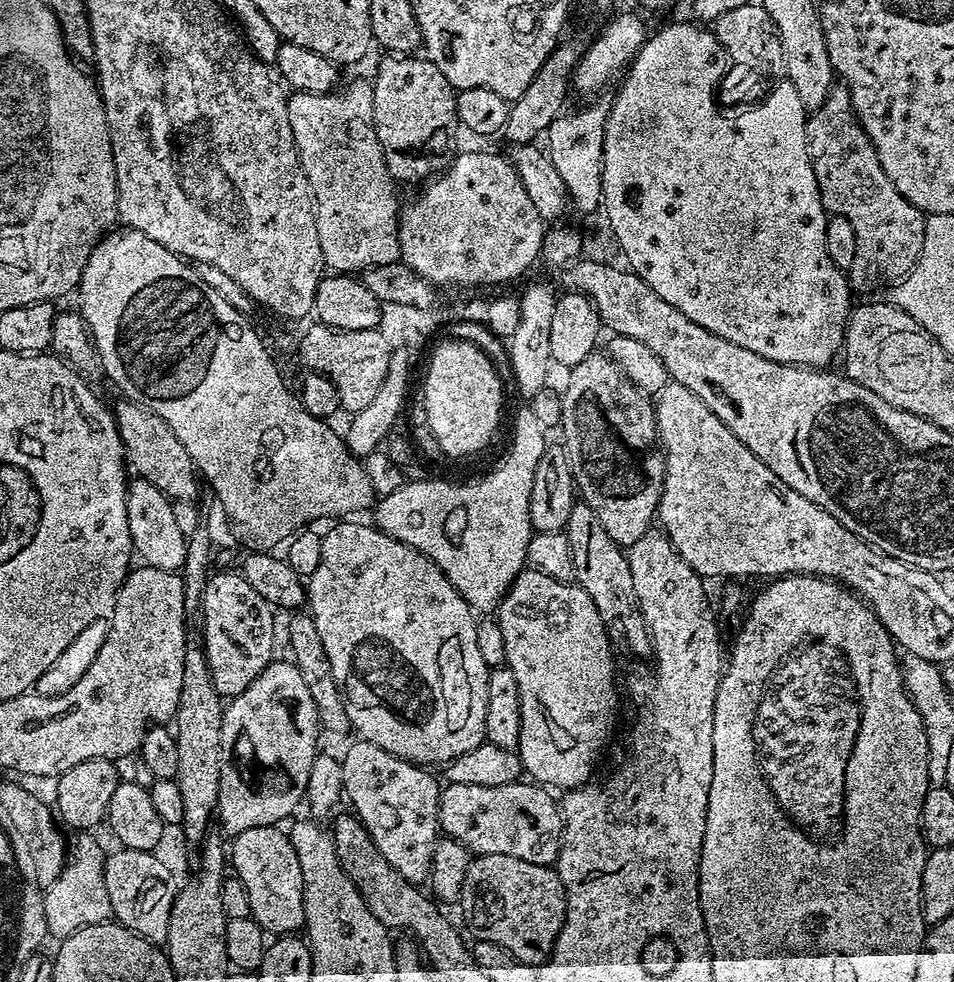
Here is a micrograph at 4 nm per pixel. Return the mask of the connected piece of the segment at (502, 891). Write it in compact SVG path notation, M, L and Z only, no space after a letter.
M511 854L473 855L468 861L466 879L462 881L462 894L458 901L458 909L464 915L463 927L473 932L475 939L485 940L508 951L514 959L539 966L547 960L552 952L554 942L564 925L568 899L555 867L534 862L522 862L522 858L514 858Z

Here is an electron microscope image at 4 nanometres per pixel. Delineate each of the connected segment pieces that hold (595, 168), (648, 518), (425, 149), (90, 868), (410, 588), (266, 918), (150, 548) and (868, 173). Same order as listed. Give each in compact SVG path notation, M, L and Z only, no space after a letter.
M601 94L589 99L581 112L565 111L557 116L546 133L546 151L554 162L554 170L558 170L559 177L568 189L571 203L576 204L580 212L592 212L599 209L603 196L602 166L604 165L604 127L612 109L613 97Z
M593 354L587 356L582 362L578 362L572 369L568 385L562 389L561 400L561 418L558 432L564 435L562 447L568 456L568 465L572 471L572 483L576 486L579 499L586 506L590 506L590 510L594 510L594 514L598 514L598 522L602 522L602 527L606 529L606 534L610 534L610 538L614 538L614 542L619 544L621 549L627 550L632 547L634 542L638 542L638 538L642 538L653 527L654 521L658 516L658 507L660 505L660 495L664 492L664 459L657 448L656 435L656 414L654 404L651 399L640 389L625 379L617 370L616 364L608 359L604 354Z
M388 54L376 68L376 77L371 77L372 101L374 102L374 130L378 134L378 142L382 146L384 161L388 167L389 177L397 185L423 185L444 171L450 163L448 151L452 148L452 139L458 132L456 118L456 94L450 82L446 82L446 74L434 66L434 62L420 54Z
M80 832L69 845L69 857L65 868L43 893L44 916L48 935L62 941L86 925L105 923L112 916L109 894L106 893L104 866L106 851L91 833Z
M348 518L343 522L336 522L332 529L322 536L322 560L318 562L318 570L307 577L306 580L306 608L310 613L314 626L322 638L322 650L326 652L326 658L330 664L330 674L344 700L348 723L351 731L361 740L370 742L390 754L394 754L403 760L417 766L447 766L454 758L474 750L480 744L485 743L486 734L486 682L490 671L488 663L482 658L478 650L478 634L476 626L477 617L471 608L450 586L446 574L433 560L426 558L418 550L390 538L379 528L368 524L355 524L355 519Z
M254 826L254 830L242 830L230 844L230 868L246 886L246 898L250 900L250 916L268 934L296 934L304 926L304 887L302 868L298 866L298 854L294 854L291 835L280 826Z
M139 478L129 479L126 494L126 522L132 539L133 553L141 565L167 572L179 572L186 562L187 539L178 530L174 519L172 501L158 486Z
M832 87L822 104L811 109L806 119L806 154L818 182L818 194L825 212L846 218L846 222L850 222L850 227L854 230L854 262L846 269L849 285L860 293L868 292L879 284L887 285L889 282L903 280L920 257L925 213L906 202L906 198L902 198L902 194L894 190L890 178L886 178L872 143L854 119L852 100L848 97L847 88Z

